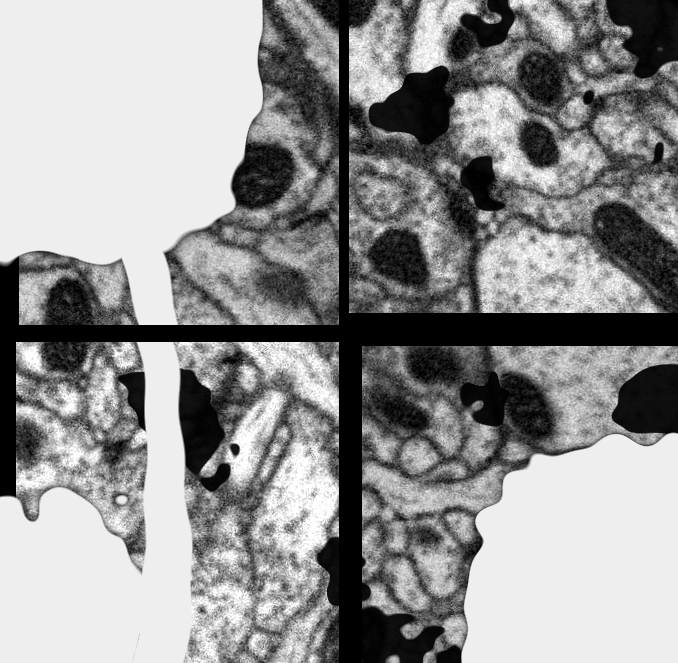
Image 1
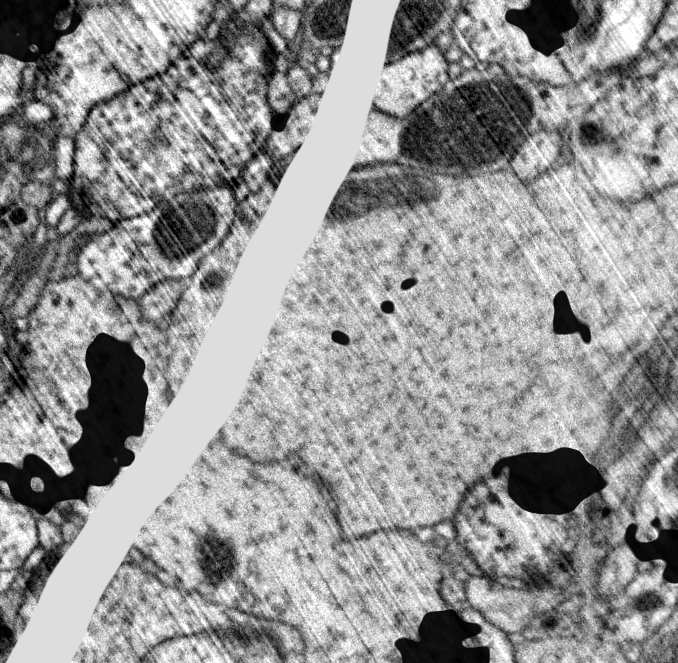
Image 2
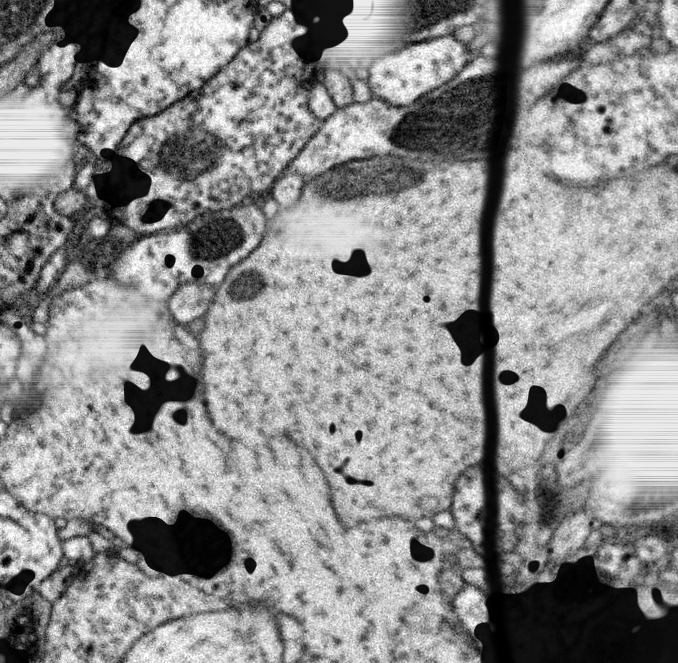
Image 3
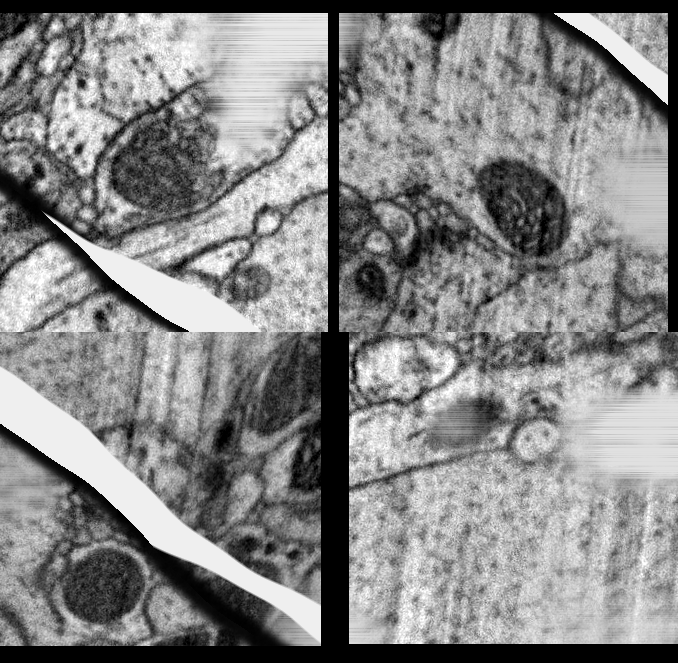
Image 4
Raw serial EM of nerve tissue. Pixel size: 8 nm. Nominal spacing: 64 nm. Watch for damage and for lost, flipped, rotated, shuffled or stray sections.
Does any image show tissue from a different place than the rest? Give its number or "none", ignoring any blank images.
1

